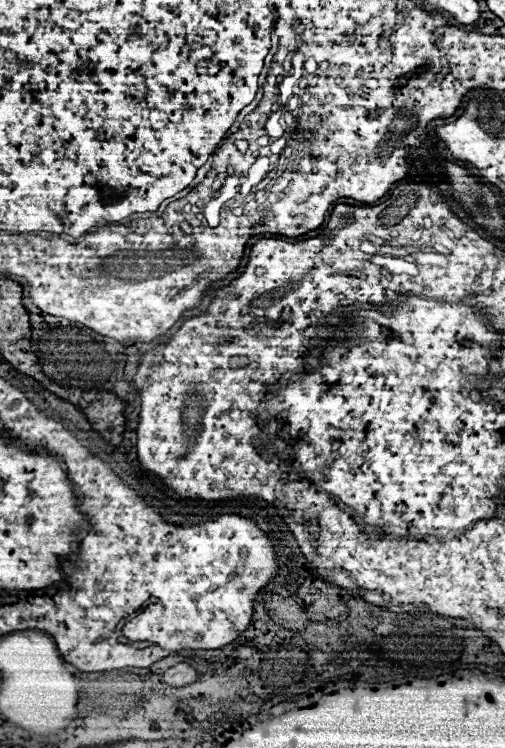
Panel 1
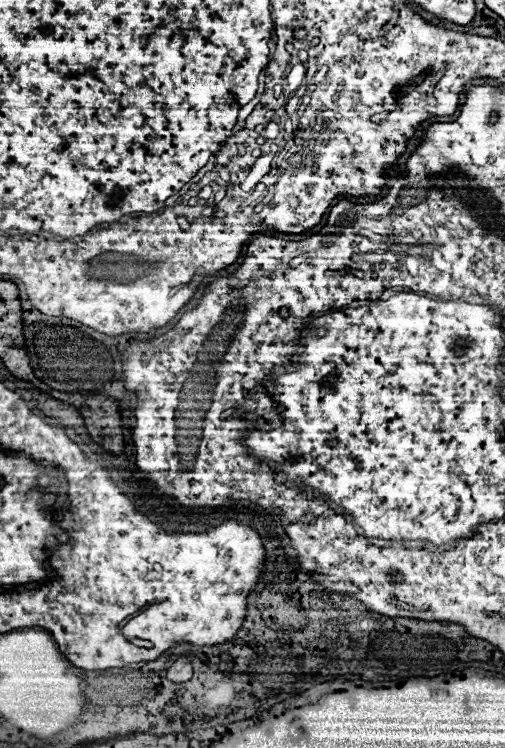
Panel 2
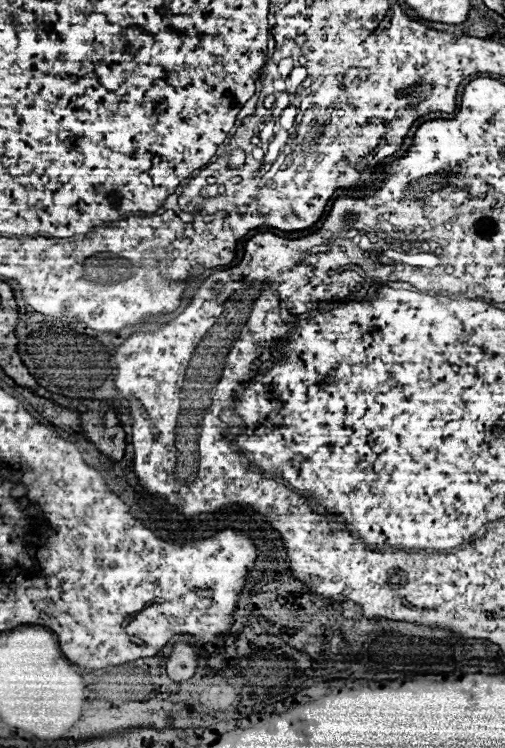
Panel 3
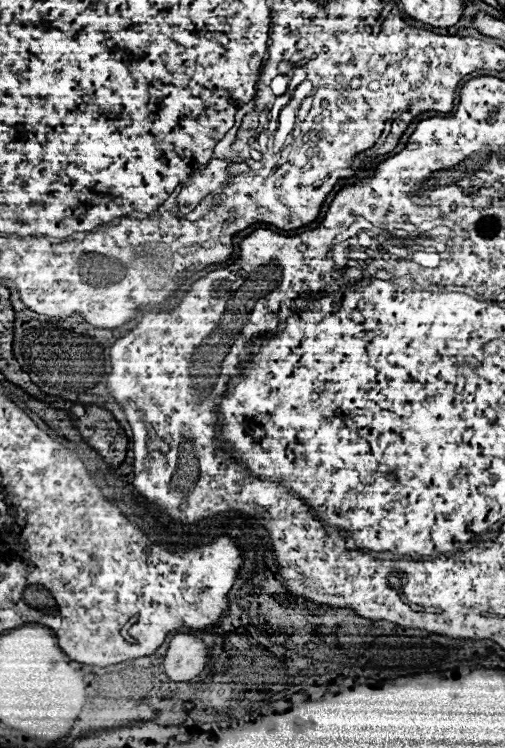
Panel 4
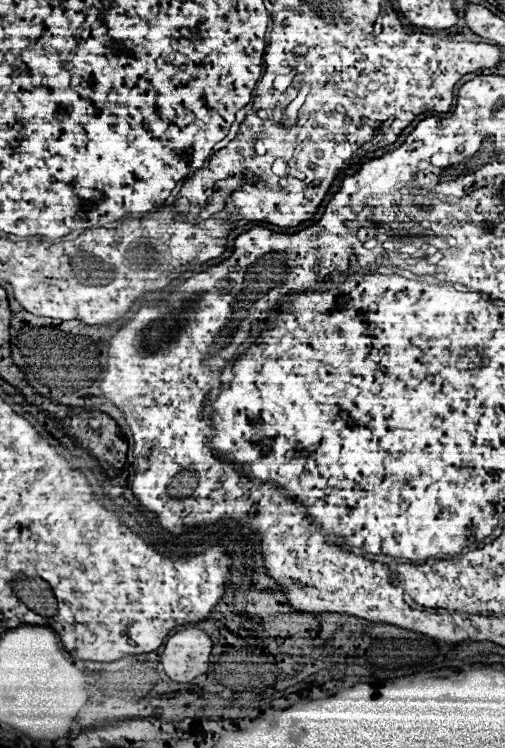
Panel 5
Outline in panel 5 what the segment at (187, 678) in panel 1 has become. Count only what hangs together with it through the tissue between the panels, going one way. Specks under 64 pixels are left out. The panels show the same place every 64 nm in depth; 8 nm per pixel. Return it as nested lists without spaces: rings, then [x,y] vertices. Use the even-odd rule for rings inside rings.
[[[188,628],[168,638],[162,666],[174,682],[192,682],[208,670],[212,642],[204,630]]]

